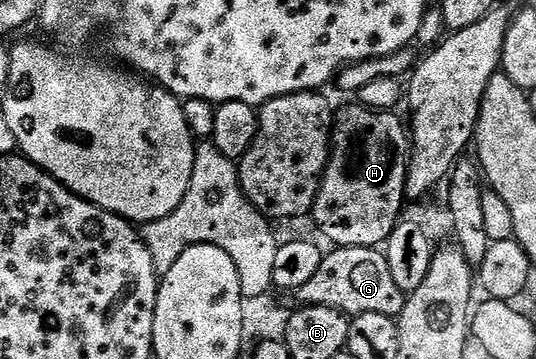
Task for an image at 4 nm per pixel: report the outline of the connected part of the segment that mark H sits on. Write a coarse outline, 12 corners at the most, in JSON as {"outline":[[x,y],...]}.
{"outline":[[335,115],[310,218],[333,247],[383,247],[401,221],[410,134]]}

